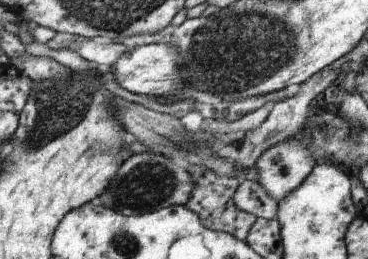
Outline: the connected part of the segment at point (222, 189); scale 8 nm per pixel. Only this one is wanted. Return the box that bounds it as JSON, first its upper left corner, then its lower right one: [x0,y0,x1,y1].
[185,164,257,241]

